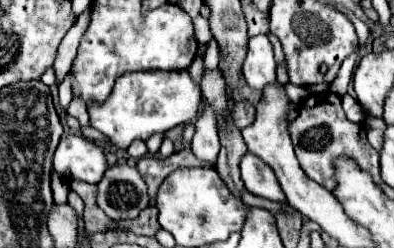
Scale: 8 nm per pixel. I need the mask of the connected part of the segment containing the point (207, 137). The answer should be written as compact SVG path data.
M206 103L204 111L194 123L196 133L194 133L194 155L202 161L216 163L218 151L220 151L220 141L218 141L218 129L216 129L216 119L214 111L210 111L210 105Z

